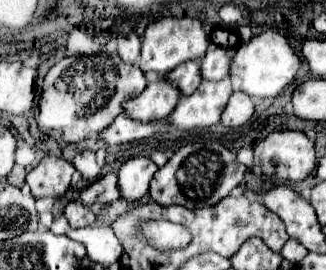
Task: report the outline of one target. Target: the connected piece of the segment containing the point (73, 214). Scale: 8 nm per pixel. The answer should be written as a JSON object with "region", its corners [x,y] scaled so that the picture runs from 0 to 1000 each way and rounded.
{"region":[[[245,744],[209,752],[202,774],[196,774],[196,796],[202,796],[202,811],[209,811],[209,826],[215,826],[221,848],[288,833],[288,811],[294,811],[288,789],[264,759],[252,759]]]}

